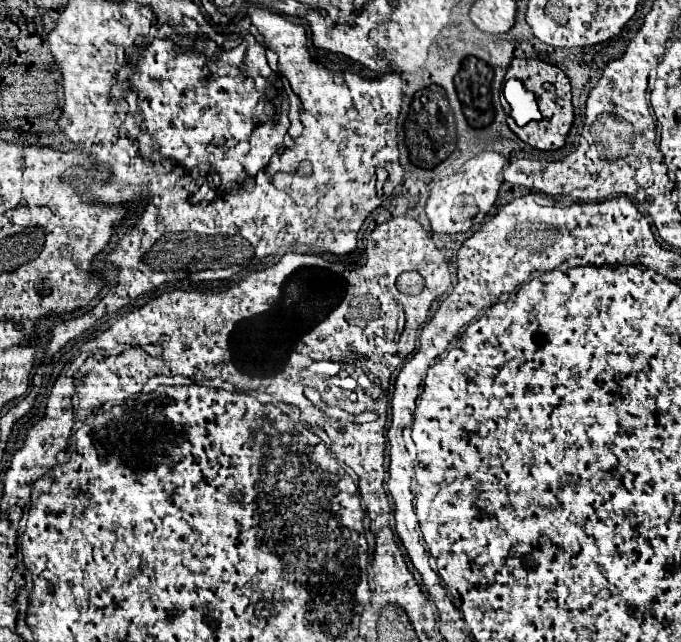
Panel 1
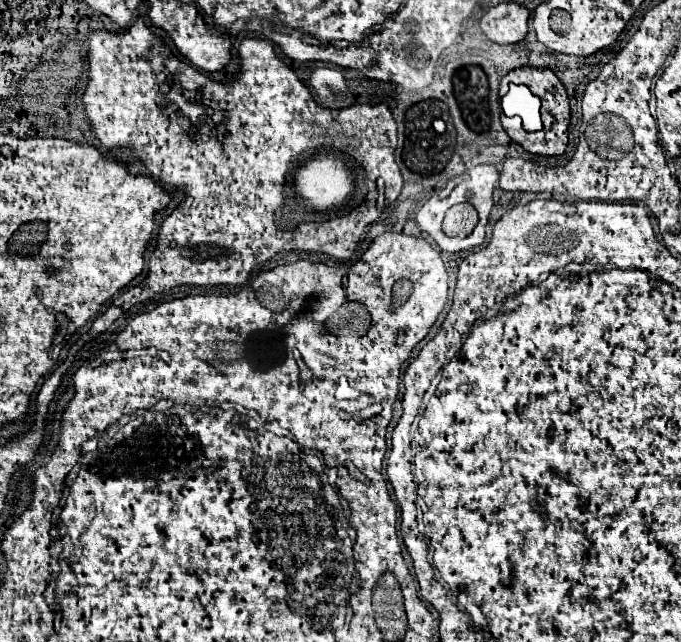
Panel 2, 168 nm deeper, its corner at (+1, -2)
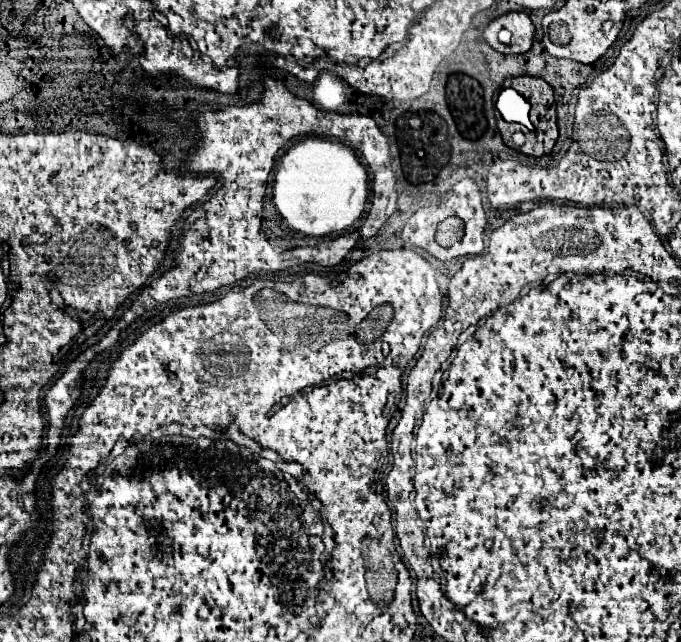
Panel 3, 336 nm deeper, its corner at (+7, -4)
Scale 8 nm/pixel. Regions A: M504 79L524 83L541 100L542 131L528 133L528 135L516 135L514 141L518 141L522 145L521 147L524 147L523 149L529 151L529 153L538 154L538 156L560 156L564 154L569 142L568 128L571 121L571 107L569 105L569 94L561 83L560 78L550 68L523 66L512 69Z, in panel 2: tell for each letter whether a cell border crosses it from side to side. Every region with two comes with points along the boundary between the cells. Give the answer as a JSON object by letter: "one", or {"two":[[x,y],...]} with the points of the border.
{"A":"one"}

